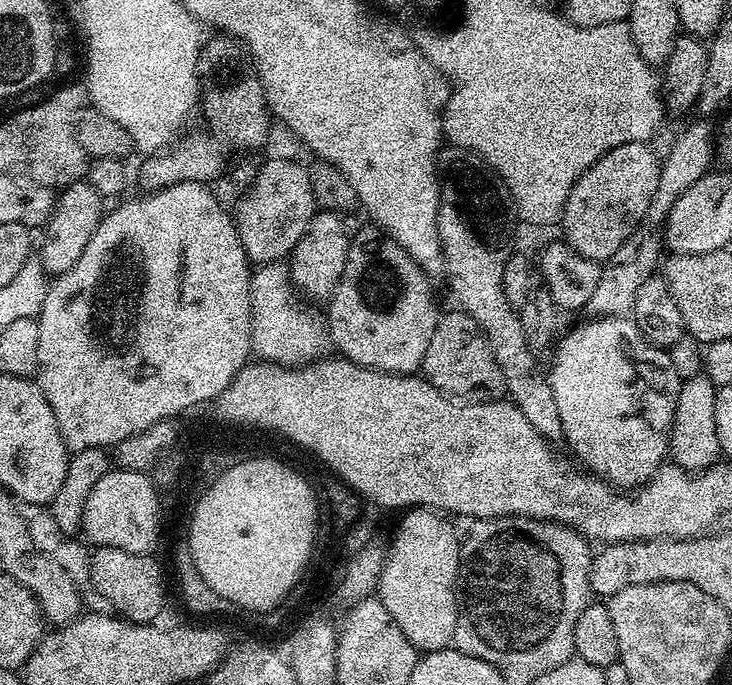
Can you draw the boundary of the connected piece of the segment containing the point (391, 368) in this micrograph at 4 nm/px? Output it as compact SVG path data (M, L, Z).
M371 227L364 228L357 236L355 233L351 237L340 284L332 291L326 304L326 328L330 333L331 343L340 351L337 353L343 359L362 368L371 368L374 372L412 374L424 363L426 346L430 346L430 337L434 335L434 326L438 319L436 296L432 293L433 281L391 236L379 227Z

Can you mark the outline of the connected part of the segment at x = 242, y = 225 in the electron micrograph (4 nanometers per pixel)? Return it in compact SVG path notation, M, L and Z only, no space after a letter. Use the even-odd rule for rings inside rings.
M268 160L252 180L248 193L234 208L236 229L253 265L274 264L291 253L292 248L306 234L306 226L315 218L318 205L310 186L307 167L292 160Z

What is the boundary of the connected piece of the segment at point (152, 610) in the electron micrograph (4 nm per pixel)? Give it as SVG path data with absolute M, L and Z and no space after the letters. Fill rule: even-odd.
M97 547L91 553L91 587L113 603L123 619L134 624L151 625L164 608L164 572L155 555Z

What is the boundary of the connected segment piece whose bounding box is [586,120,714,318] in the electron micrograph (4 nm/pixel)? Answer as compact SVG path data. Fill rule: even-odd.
M704 120L690 125L673 142L672 149L668 152L668 157L663 157L660 165L660 177L658 178L658 190L654 190L654 198L648 207L647 219L649 221L653 220L656 224L650 225L651 223L649 223L647 226L641 227L634 237L635 244L637 243L636 248L629 247L623 255L613 259L601 271L598 278L598 290L594 290L594 298L590 298L586 309L589 317L627 317L631 313L634 306L634 297L638 294L642 282L646 282L646 278L653 276L657 271L658 265L661 263L661 225L668 219L668 211L672 209L674 202L678 202L681 194L686 190L690 190L690 186L695 180L700 180L703 176L708 175L710 169L713 167L712 156L714 160L714 128L711 128Z

